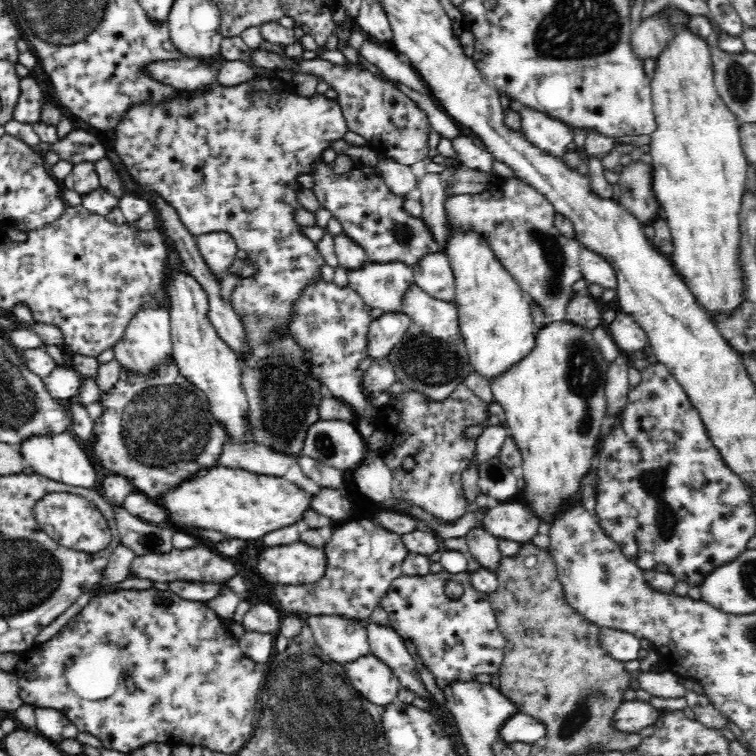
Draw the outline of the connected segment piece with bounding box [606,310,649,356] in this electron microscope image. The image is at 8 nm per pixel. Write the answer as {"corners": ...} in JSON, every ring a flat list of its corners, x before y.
{"corners":[[617,310,615,319,606,326,610,336,618,345,618,348,627,355,637,351,643,351,649,343,646,331,631,317,623,311]]}

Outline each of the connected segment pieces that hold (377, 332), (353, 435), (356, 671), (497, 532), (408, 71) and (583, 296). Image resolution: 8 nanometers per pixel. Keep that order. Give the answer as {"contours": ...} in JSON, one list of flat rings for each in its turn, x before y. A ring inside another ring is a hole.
{"contours":[[[402,312,383,313,375,318,367,334,368,354,373,359,382,359,401,341,410,324,410,317]],[[321,418,318,422,314,422,306,432,306,444,300,456,310,456,322,464,345,471,358,468,369,454,366,440,360,435,356,423,342,419]],[[370,654,343,665,352,686,372,705,386,707,397,701,399,680,389,666]],[[516,498,487,509,481,526,497,538,526,543,535,534,548,534,548,524,550,522,541,522,523,500]],[[367,39,358,53,364,60,374,64,388,79,406,84,410,89,428,97,432,97,429,87,422,81,417,70,396,51,386,48,384,44]],[[586,292,576,293,566,308,565,320,593,331,594,328,603,325,602,314,595,298]]]}

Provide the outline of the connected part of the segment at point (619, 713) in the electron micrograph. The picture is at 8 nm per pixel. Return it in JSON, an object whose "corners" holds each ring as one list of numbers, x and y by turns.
{"corners":[[633,699,624,702,616,710,613,726,622,734,638,735,642,729,654,725,660,714,650,701]]}

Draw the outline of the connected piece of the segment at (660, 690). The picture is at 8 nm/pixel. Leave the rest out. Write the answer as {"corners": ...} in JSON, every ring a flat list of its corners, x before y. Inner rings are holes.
{"corners":[[668,669,658,673,638,670,635,672,635,675,641,688,648,691,651,696,682,698,686,692,688,692,688,690,678,682,679,676,675,673,671,673]]}

